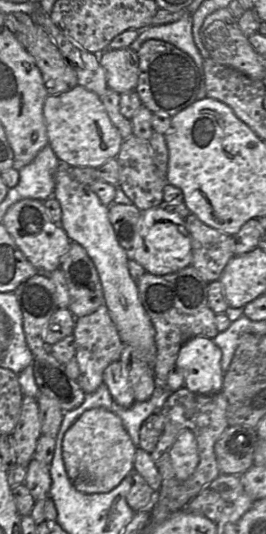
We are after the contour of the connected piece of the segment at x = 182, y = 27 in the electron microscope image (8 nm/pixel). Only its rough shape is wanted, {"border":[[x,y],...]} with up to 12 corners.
{"border":[[192,17],[140,31],[129,48],[161,40],[188,54],[204,77],[204,59],[194,42]]}

